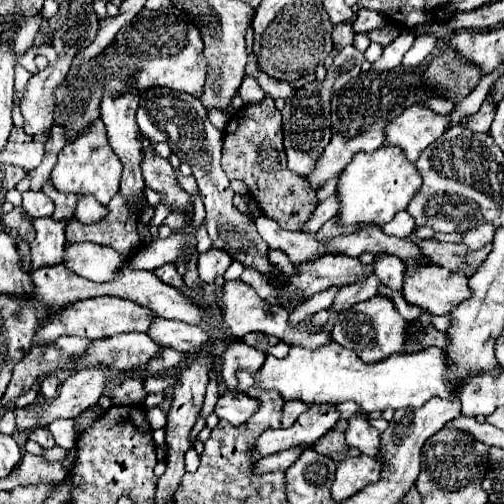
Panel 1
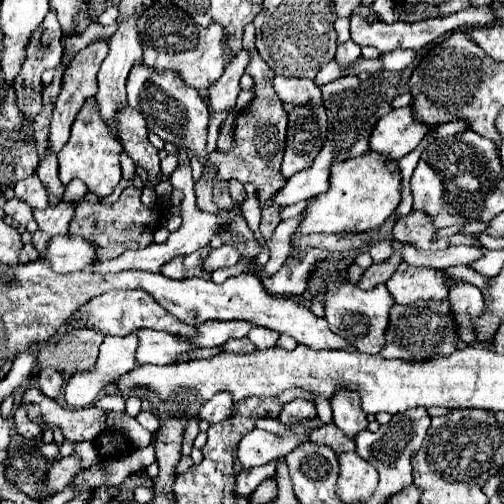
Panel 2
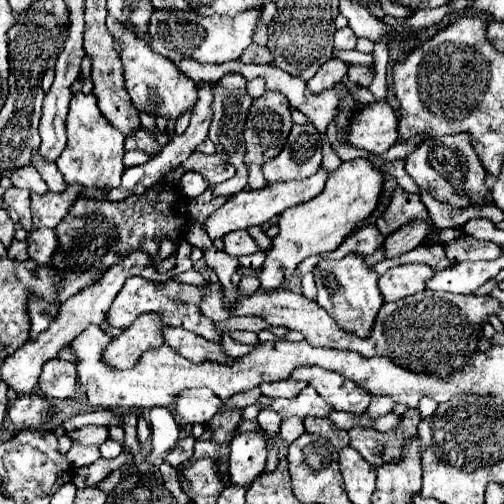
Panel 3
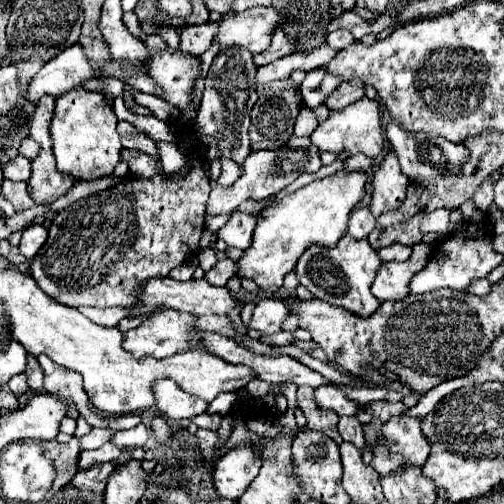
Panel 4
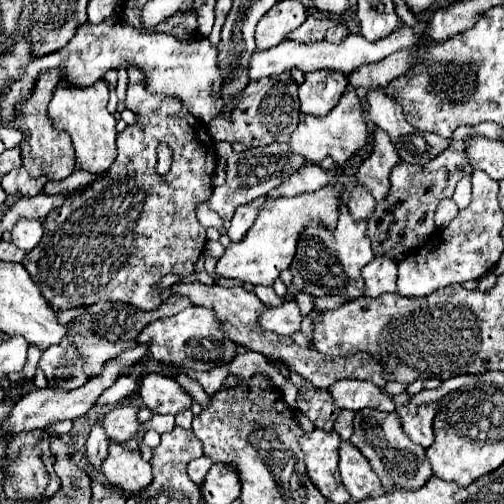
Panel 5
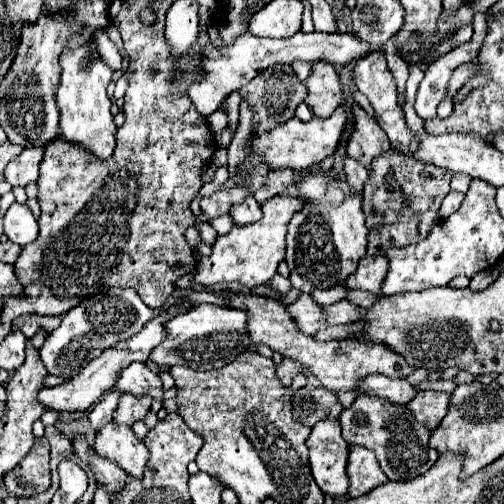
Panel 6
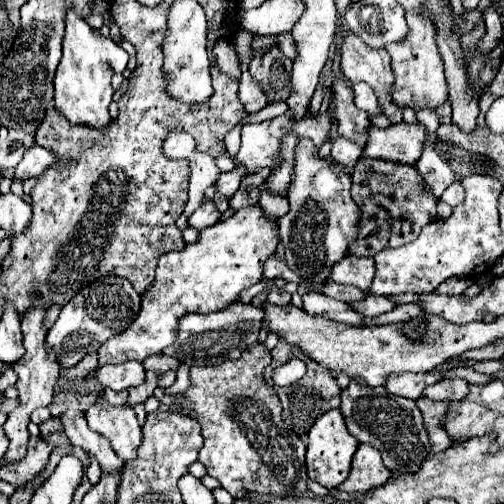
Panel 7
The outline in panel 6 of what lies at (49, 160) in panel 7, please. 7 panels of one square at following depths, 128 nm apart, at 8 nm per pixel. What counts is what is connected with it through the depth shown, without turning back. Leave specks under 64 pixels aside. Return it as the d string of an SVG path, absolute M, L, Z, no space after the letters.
M24 148L22 154L6 166L4 170L6 182L12 186L22 186L22 188L36 182L40 176L38 170L40 170L42 158L44 158L42 148Z

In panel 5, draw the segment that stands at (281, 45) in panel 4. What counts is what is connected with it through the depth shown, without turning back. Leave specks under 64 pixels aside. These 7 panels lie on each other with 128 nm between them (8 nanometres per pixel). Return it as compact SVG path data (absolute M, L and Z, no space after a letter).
M310 16L300 28L296 28L296 30L294 30L290 36L286 36L284 40L294 40L294 42L298 42L298 44L320 42L320 40L324 40L326 30L332 28L332 26L336 26L336 24L344 24L344 26L348 26L350 32L354 32L354 34L360 32L360 26L358 26L354 20L344 18L344 16L340 16L340 18L322 18L322 20Z

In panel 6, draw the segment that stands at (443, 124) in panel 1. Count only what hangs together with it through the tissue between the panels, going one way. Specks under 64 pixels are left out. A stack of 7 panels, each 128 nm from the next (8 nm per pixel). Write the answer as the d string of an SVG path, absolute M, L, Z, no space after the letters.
M338 106L330 118L312 118L308 122L292 118L280 128L274 128L272 132L268 132L268 136L252 136L252 154L262 154L264 162L272 170L278 170L278 168L306 170L322 162L324 158L334 156L340 136L346 130L346 122L348 122L348 114L344 106Z

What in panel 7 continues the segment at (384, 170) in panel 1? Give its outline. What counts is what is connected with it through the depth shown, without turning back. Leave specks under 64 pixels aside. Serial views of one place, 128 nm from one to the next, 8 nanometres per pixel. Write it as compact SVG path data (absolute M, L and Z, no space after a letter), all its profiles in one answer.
M248 206L238 210L232 218L220 220L214 226L208 226L200 232L200 240L196 244L186 244L180 252L168 252L160 258L156 268L156 282L152 288L142 296L142 310L140 316L132 322L128 332L118 334L112 340L106 340L98 352L98 368L100 364L120 364L128 360L144 362L148 356L158 354L162 348L170 346L176 340L176 324L184 314L190 312L216 312L228 304L232 304L244 288L262 280L264 262L276 252L280 242L278 236L278 218L266 218L260 206Z

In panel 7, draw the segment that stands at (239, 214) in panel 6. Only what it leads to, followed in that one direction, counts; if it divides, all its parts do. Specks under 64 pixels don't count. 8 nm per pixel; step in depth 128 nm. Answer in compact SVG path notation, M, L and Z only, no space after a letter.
M238 190L232 198L230 198L230 208L232 210L240 210L244 206L252 206L258 202L258 190Z

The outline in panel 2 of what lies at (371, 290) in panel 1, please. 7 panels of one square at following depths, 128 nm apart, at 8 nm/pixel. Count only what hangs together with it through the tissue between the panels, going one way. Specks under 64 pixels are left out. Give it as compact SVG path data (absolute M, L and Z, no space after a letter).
M394 240L394 242L392 242L392 248L394 248L392 260L388 260L386 264L372 264L372 266L362 274L362 278L360 278L360 282L358 282L358 288L370 290L370 288L374 288L374 286L378 286L378 284L384 284L384 282L392 276L392 272L396 270L396 264L402 262L402 258L400 258L402 242Z

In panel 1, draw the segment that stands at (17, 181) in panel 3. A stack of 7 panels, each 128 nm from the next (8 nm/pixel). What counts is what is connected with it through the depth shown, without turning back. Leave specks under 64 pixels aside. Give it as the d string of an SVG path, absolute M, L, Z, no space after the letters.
M28 190L28 192L24 192L22 194L22 208L32 216L32 218L40 218L40 216L44 216L44 218L48 218L48 216L52 216L54 214L54 202L48 198L48 196L44 196L42 192L32 192L32 190Z

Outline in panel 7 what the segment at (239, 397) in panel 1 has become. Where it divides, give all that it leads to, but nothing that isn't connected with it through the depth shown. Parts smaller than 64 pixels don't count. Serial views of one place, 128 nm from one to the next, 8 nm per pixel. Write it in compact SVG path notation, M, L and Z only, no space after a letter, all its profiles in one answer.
M124 362L124 364L106 364L96 372L96 378L102 386L112 388L116 392L128 390L144 384L146 370L140 362Z

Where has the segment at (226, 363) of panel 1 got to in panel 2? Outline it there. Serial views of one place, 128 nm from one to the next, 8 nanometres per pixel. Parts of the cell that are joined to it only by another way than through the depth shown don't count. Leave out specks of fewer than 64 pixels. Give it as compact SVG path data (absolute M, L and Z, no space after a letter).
M244 338L244 340L228 340L226 344L222 344L222 352L234 352L234 354L250 354L254 352L254 344Z

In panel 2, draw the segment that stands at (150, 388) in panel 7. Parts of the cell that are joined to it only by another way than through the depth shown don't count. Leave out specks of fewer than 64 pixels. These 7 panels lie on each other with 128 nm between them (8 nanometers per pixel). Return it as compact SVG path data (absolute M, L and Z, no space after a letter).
M76 454L56 462L50 466L50 470L46 472L46 484L48 484L48 494L54 496L58 492L62 492L72 478L80 472L80 458Z

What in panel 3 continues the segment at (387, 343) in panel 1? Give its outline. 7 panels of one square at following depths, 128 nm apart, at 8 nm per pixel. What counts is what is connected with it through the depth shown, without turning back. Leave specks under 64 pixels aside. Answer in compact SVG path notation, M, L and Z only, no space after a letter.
M348 254L344 260L324 260L314 270L318 288L318 304L332 316L332 320L346 332L358 338L368 338L376 314L384 304L384 296L378 290L378 274L364 262L362 254Z

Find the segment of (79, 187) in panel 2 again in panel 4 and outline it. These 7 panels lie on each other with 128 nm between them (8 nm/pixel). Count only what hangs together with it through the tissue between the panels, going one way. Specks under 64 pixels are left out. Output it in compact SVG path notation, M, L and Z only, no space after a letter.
M32 138L24 140L24 144L20 146L20 154L26 156L28 160L34 160L38 156L38 152L40 152L40 144L36 140L32 140Z

